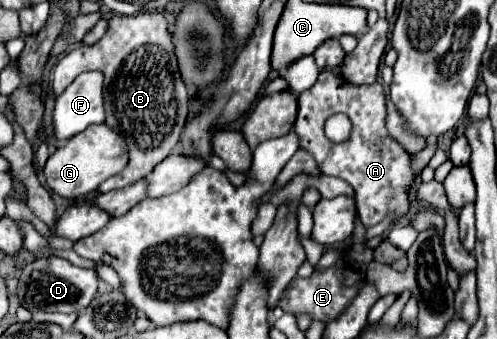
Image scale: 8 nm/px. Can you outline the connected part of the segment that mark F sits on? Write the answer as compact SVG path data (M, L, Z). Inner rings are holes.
M84 72L80 74L58 98L56 98L56 108L54 108L54 136L58 140L68 140L80 132L84 132L92 124L102 124L106 120L106 110L104 110L104 94L102 94L102 84L104 76L102 72Z

